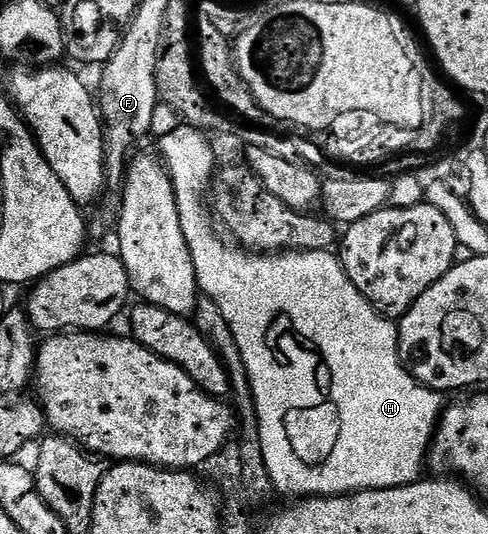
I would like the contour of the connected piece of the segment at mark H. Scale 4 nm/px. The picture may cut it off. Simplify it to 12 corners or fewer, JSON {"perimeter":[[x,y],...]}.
{"perimeter":[[156,149],[290,499],[423,476],[443,394],[333,252],[225,245]]}

